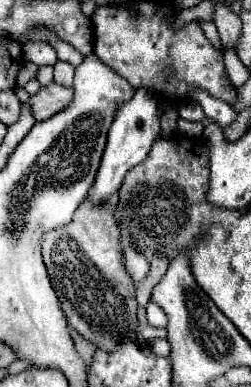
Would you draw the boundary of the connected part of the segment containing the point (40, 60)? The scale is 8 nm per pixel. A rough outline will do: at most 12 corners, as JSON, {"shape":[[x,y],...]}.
{"shape":[[45,42],[23,44],[23,58],[37,66],[55,64],[55,50]]}

